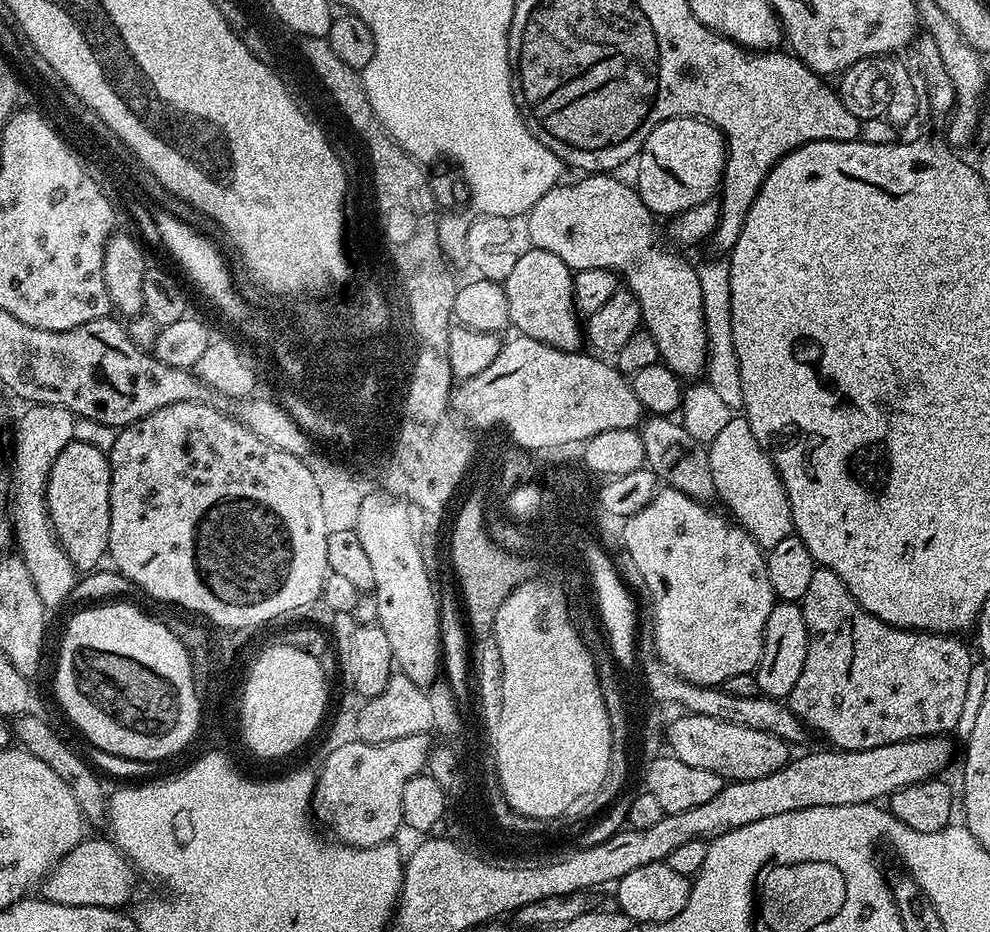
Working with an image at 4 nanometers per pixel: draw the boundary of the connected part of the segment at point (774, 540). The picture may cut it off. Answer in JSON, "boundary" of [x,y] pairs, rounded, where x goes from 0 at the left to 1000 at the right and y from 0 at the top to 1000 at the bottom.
{"boundary":[[[740,445],[723,470],[715,476],[714,482],[724,535],[731,539],[732,543],[730,542],[730,544],[740,554],[748,567],[754,568],[759,573],[764,584],[775,590],[784,586],[791,577],[798,575],[802,568],[796,531],[788,510],[785,509],[781,499],[779,488],[762,469],[756,451],[751,445]]]}

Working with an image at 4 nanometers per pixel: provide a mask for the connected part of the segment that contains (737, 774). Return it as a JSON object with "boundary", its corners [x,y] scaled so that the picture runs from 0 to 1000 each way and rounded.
{"boundary":[[[687,766],[680,777],[678,775],[674,778],[673,798],[678,810],[693,818],[693,822],[709,822],[709,826],[717,826],[735,839],[774,835],[774,830],[782,830],[782,826],[798,814],[797,799],[782,788],[758,783],[754,779],[741,779],[741,775],[698,766]]]}

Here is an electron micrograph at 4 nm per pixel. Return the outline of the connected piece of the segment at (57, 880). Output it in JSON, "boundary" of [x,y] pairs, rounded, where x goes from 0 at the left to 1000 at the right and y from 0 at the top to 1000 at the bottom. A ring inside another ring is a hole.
{"boundary":[[[112,900],[80,901],[42,945],[43,965],[63,972],[103,972],[124,975],[137,953],[139,937]]]}

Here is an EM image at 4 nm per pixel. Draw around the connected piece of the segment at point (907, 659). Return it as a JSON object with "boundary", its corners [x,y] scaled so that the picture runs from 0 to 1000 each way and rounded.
{"boundary":[[[829,609],[822,612],[818,620],[818,629],[814,633],[810,645],[814,676],[816,677],[816,696],[814,697],[814,715],[810,715],[810,723],[806,732],[802,732],[802,740],[794,749],[795,759],[800,761],[813,782],[825,785],[837,794],[841,804],[851,807],[866,807],[867,805],[883,805],[883,800],[899,800],[903,796],[912,794],[925,794],[929,790],[952,790],[965,782],[968,770],[971,769],[972,758],[975,754],[976,736],[979,735],[980,717],[984,711],[984,700],[981,694],[973,691],[971,683],[966,680],[952,678],[926,678],[923,674],[905,674],[901,670],[891,667],[883,659],[879,659],[864,644],[861,635],[842,616],[842,612]]]}

